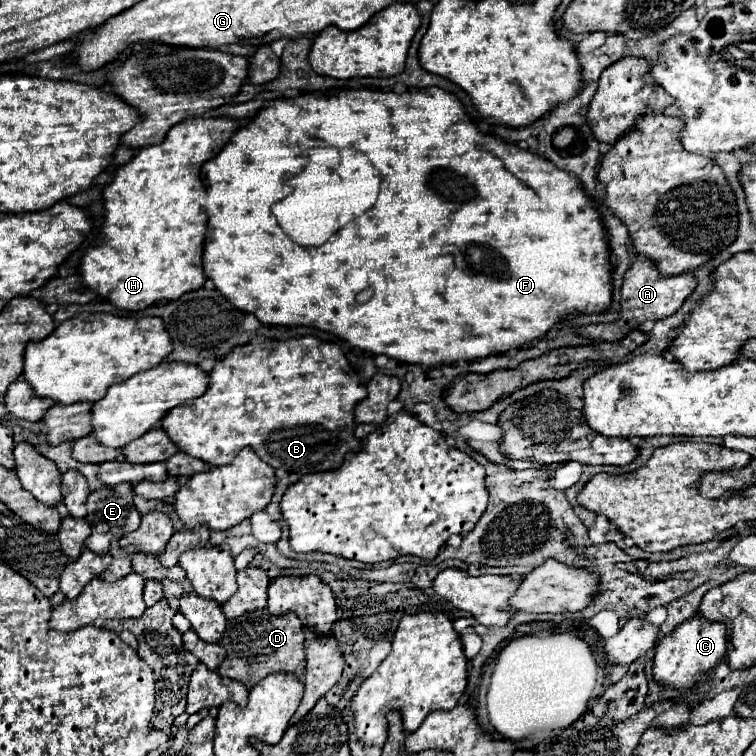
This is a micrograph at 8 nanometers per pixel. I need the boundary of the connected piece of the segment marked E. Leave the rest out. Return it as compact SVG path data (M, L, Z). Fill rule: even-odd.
M128 482L124 484L116 484L116 486L102 486L90 492L86 508L86 520L92 524L92 534L88 536L88 540L84 542L88 550L96 552L96 554L106 554L108 546L114 538L122 538L128 532L134 532L140 526L140 514L134 506L134 486Z

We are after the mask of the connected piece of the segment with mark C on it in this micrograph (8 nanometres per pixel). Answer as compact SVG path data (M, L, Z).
M694 616L680 624L670 636L666 636L656 646L654 656L654 680L660 686L670 686L676 690L692 690L698 682L708 678L708 674L726 658L726 628L724 624L706 622L702 616Z

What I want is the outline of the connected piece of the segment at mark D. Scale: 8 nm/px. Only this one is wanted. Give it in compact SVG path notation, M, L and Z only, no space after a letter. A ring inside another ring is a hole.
M268 610L244 614L236 620L228 620L222 644L228 652L226 660L220 664L218 674L244 682L248 688L258 684L270 672L290 672L296 676L304 674L306 652L304 652L304 628L294 612L282 616L272 616Z

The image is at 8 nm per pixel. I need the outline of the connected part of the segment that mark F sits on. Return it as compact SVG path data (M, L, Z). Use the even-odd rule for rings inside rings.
M424 88L418 92L408 90L402 96L394 92L386 94L378 90L338 90L338 96L312 92L312 94L302 94L298 98L266 102L266 108L258 112L252 124L240 128L232 136L230 144L222 148L222 152L202 166L202 174L208 184L206 212L210 226L210 234L204 246L206 276L214 280L216 288L238 310L254 314L264 324L310 326L330 332L350 342L352 346L360 348L362 352L374 356L386 354L406 364L438 366L438 364L454 364L454 360L472 362L492 354L506 354L508 350L520 350L528 346L532 340L546 336L554 326L558 326L570 314L576 312L602 314L610 308L612 302L612 270L610 270L608 238L602 224L602 216L592 206L592 200L584 194L582 182L574 174L556 168L550 160L542 156L536 156L528 150L520 150L516 144L506 142L502 138L482 134L466 114L466 110L462 108L460 100L442 88Z

